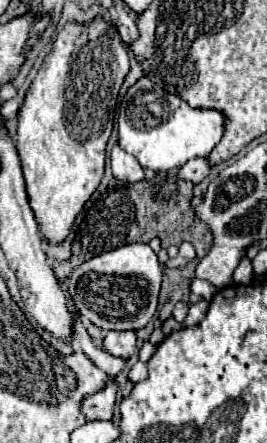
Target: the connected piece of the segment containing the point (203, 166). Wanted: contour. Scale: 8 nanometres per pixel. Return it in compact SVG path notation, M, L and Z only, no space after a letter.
M191 159L189 163L185 163L181 169L179 169L179 179L185 179L185 181L191 181L191 183L201 183L207 175L209 175L209 163L207 159Z

